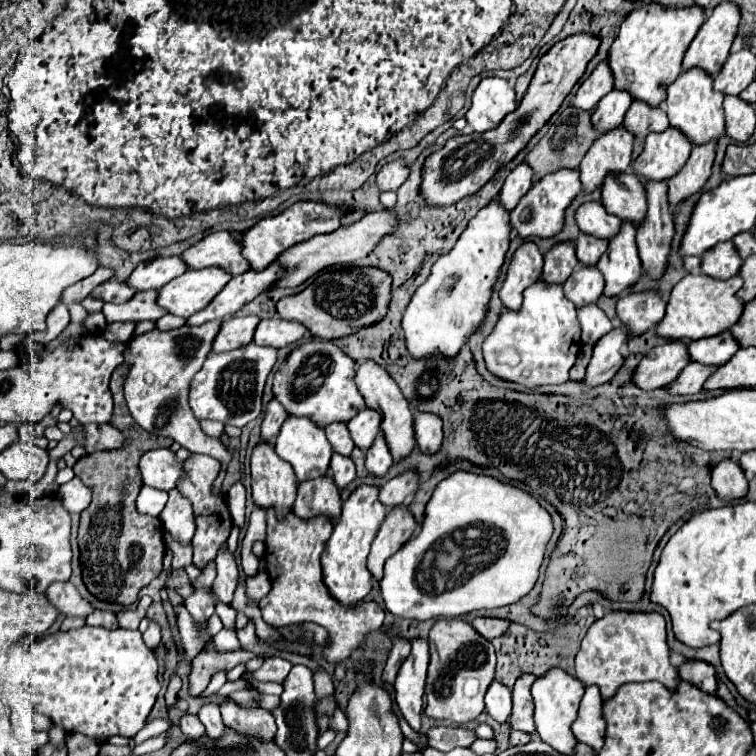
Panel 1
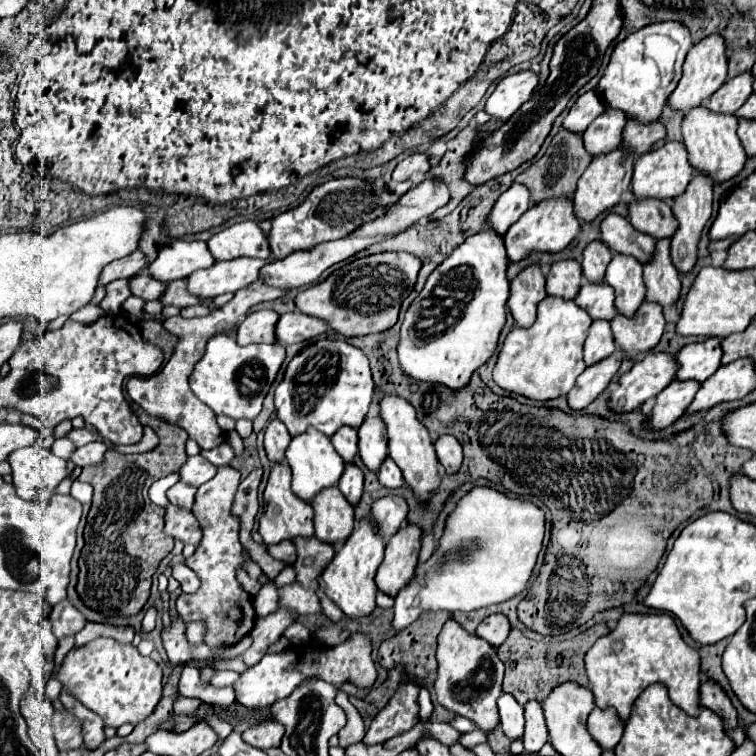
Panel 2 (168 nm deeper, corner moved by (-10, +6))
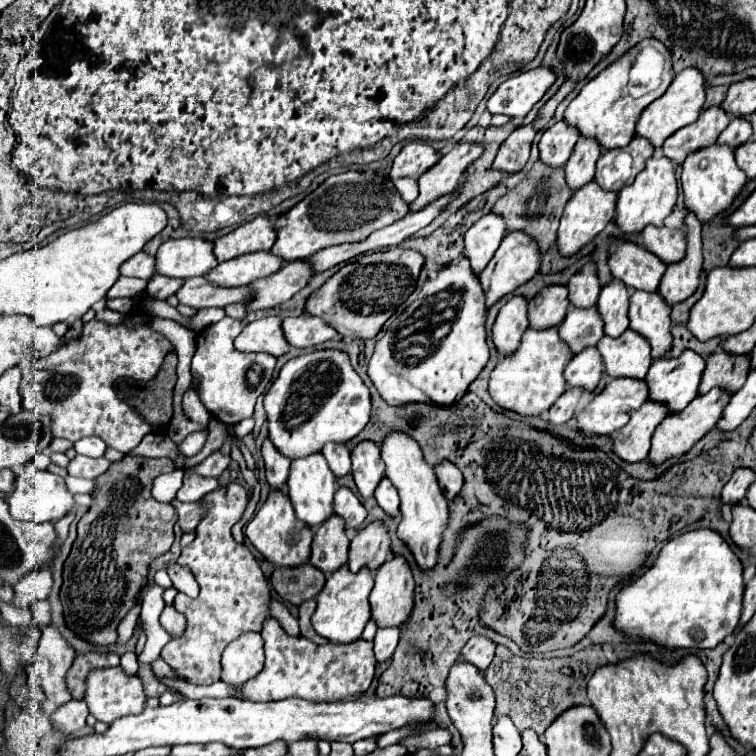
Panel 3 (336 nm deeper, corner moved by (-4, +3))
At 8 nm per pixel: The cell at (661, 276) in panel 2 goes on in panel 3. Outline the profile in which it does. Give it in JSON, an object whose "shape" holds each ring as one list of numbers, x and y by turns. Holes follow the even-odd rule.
{"shape":[[633,291,629,299,629,329,643,335,651,345,651,357,663,359,673,343,669,325,671,309,665,307,659,293]]}

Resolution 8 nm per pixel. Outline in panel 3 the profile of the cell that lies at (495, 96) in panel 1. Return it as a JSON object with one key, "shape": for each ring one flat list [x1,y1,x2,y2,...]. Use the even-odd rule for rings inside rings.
{"shape":[[539,65,527,73,511,77,499,85,499,89,487,101,491,115,501,113,509,117,525,117,533,105,547,93,555,83,557,73,551,67]]}

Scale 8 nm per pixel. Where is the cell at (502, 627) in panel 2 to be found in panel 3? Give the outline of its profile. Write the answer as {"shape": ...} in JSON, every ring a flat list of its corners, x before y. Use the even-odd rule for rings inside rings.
{"shape":[[487,637,469,639,461,651,461,659,481,669,481,673,485,673,485,669,493,661,493,655,495,655,495,643,489,641]]}

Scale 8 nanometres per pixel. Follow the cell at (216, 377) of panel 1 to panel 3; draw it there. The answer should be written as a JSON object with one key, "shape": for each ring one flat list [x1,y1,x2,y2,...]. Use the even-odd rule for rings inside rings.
{"shape":[[225,317,217,325,209,325,197,333,197,351,191,361,191,371,201,377,201,385,197,393,207,407,207,411,227,425,235,425,253,415,253,407,257,397,267,389,273,369,275,357,267,353,241,353,233,347,235,337,241,333,242,323,237,319]]}

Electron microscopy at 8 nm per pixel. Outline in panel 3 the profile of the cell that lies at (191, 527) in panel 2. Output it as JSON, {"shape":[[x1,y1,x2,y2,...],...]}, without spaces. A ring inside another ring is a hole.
{"shape":[[173,501,171,503,175,509,177,509,177,523,181,525,181,529,187,533,187,531,193,531,199,521,205,517,205,507,201,503,183,503,183,501]]}

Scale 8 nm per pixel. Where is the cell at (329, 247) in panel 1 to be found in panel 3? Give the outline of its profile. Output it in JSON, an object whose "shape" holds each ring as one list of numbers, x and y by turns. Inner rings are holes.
{"shape":[[457,143,451,147,449,153,429,169,429,173,423,173,419,177,419,197,409,205,409,211,419,211,427,201,433,201,433,197,441,197,441,193,449,193,449,189,455,189,465,173,465,169,479,159,483,153,483,145,475,143]]}

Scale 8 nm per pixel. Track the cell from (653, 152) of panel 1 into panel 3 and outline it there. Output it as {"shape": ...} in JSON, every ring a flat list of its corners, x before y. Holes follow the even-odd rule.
{"shape":[[651,157,647,167,635,177,635,181,617,193,617,217,615,223,623,231,623,235,641,233,647,225,663,227,663,219,673,211,677,201,677,179,675,179,675,165,667,157]]}

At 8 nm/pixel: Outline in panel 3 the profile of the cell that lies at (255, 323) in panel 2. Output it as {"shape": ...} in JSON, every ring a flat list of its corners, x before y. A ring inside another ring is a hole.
{"shape":[[263,317,245,325,241,335,235,339,235,347,239,351,263,351,273,357,281,357,289,351,279,317]]}

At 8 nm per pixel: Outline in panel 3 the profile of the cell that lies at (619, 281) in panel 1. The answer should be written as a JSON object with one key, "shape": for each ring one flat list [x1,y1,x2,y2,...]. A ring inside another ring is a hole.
{"shape":[[613,279,609,285,601,289,601,295,597,299,597,311,603,319,603,331,609,337,619,337,627,331,629,319,629,289,621,285,621,281]]}

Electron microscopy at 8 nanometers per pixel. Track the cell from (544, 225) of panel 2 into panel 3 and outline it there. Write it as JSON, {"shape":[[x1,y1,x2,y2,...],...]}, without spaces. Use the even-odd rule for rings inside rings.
{"shape":[[511,233,507,235,497,253,493,255,493,259,487,263,487,267,483,269,483,273,479,275,479,281,481,281,481,289,485,293,485,307,493,307,501,297,513,293,519,285,527,283,529,279,533,279,533,275,537,273,539,269,539,263,541,263,541,251,537,249,537,243,531,241,531,237,525,237,525,233]]}

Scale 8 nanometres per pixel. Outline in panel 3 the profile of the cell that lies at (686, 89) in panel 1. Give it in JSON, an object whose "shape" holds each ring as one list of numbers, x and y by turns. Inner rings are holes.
{"shape":[[711,145,709,149,701,149,693,155,689,155,683,163,681,171,681,187,685,195,685,209,695,213,695,217,707,225,711,223,719,213,727,211,733,201,739,197,739,193,745,189,747,177,737,169,735,157,731,149,725,149,723,145]]}

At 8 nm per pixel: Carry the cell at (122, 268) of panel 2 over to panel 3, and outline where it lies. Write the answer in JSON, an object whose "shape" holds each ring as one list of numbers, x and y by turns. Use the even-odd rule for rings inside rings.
{"shape":[[145,251,137,253,137,257,131,257,131,259,125,263,125,269,121,269,121,275,139,277,139,279,149,281,149,279,155,275,155,257,147,255]]}

